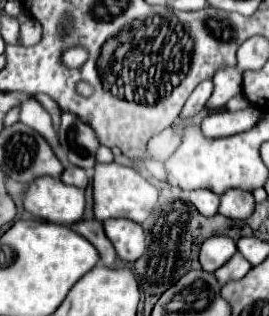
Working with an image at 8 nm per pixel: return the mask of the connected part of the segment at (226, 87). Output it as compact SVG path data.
M225 67L225 69L217 71L217 75L213 77L213 83L215 83L215 91L209 97L209 101L205 103L207 111L223 109L231 97L241 93L241 69Z

